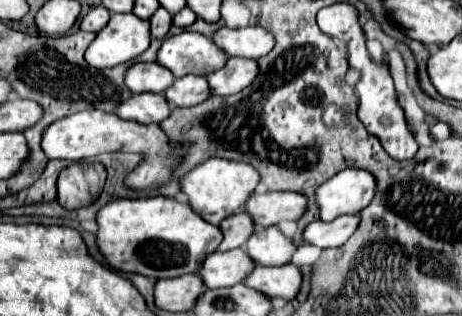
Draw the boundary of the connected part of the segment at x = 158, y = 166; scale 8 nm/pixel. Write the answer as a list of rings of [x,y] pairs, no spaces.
[[[98,109],[78,111],[50,123],[42,135],[42,149],[48,159],[70,159],[70,161],[82,161],[106,151],[142,153],[146,155],[148,163],[144,163],[144,167],[136,167],[136,171],[128,175],[128,187],[140,191],[150,191],[152,187],[166,183],[170,179],[172,169],[178,165],[176,155],[170,157],[166,153],[168,143],[164,143],[164,133],[160,131],[158,125],[140,125],[136,121],[124,121],[114,113],[104,113]]]

